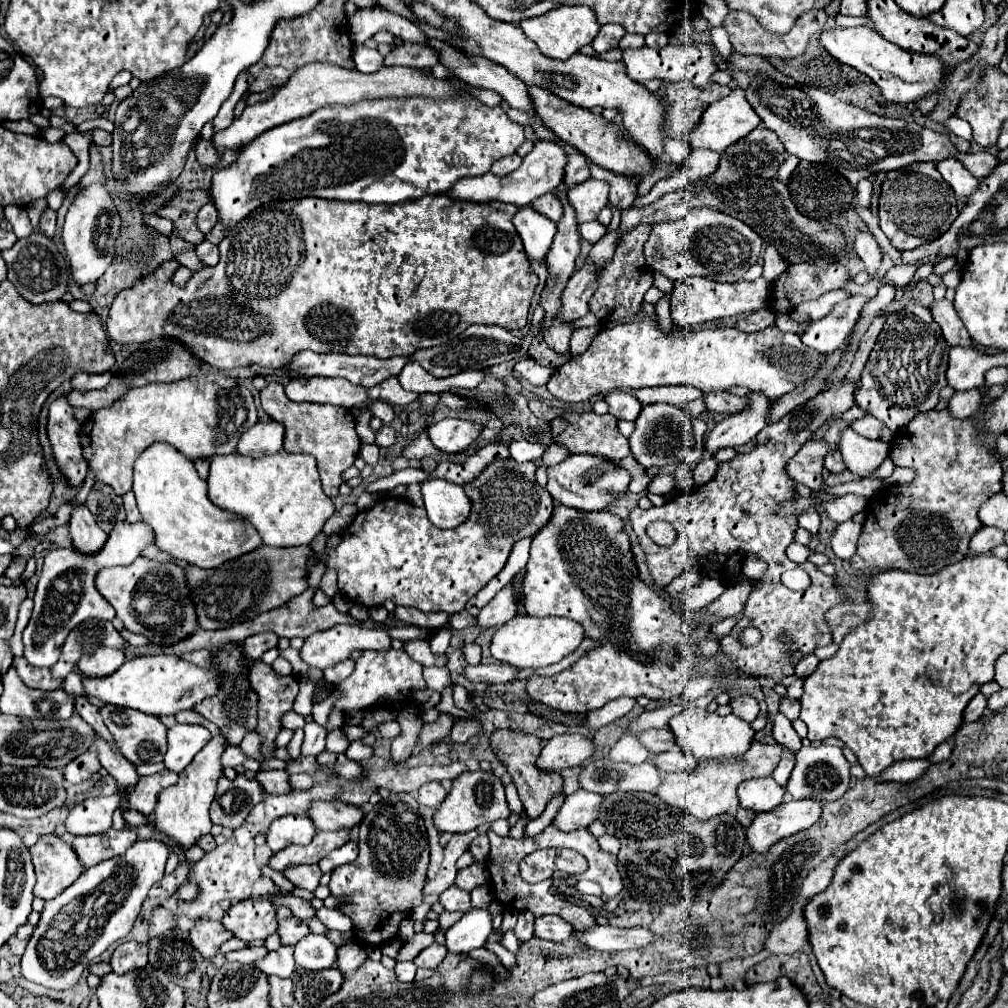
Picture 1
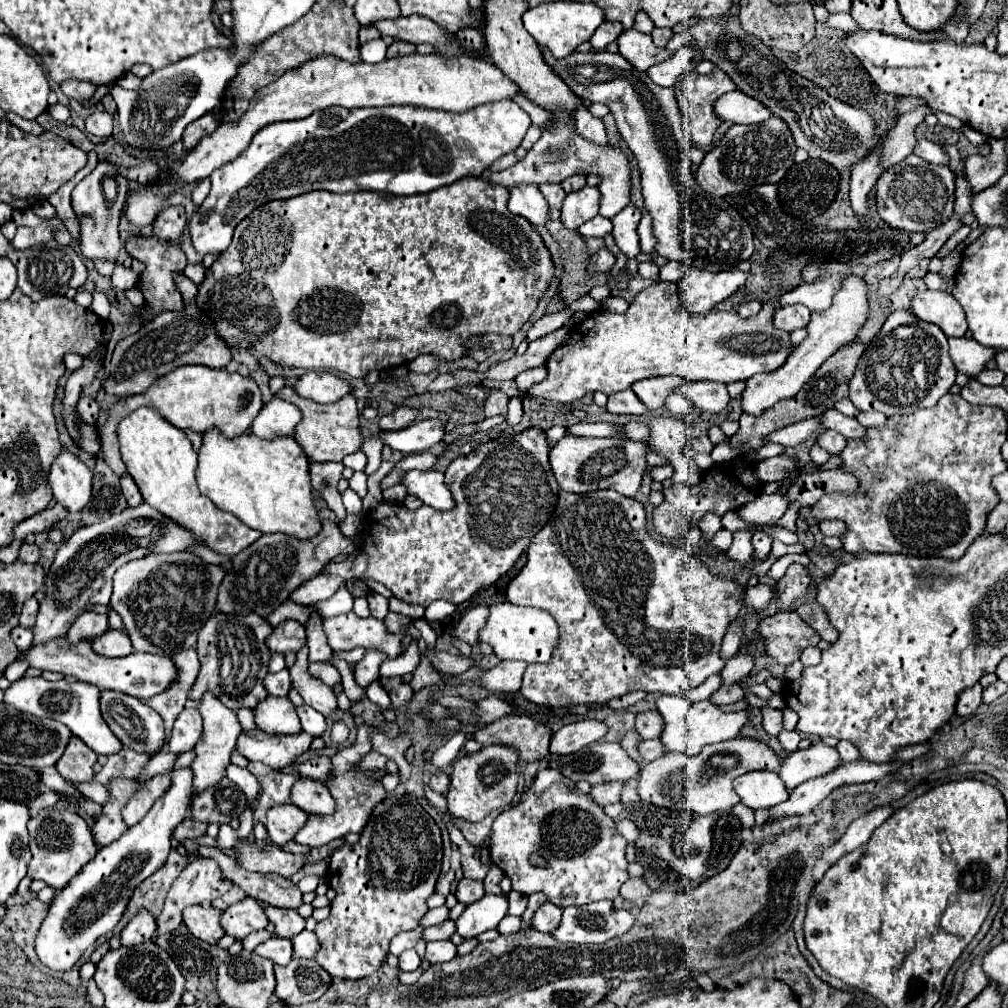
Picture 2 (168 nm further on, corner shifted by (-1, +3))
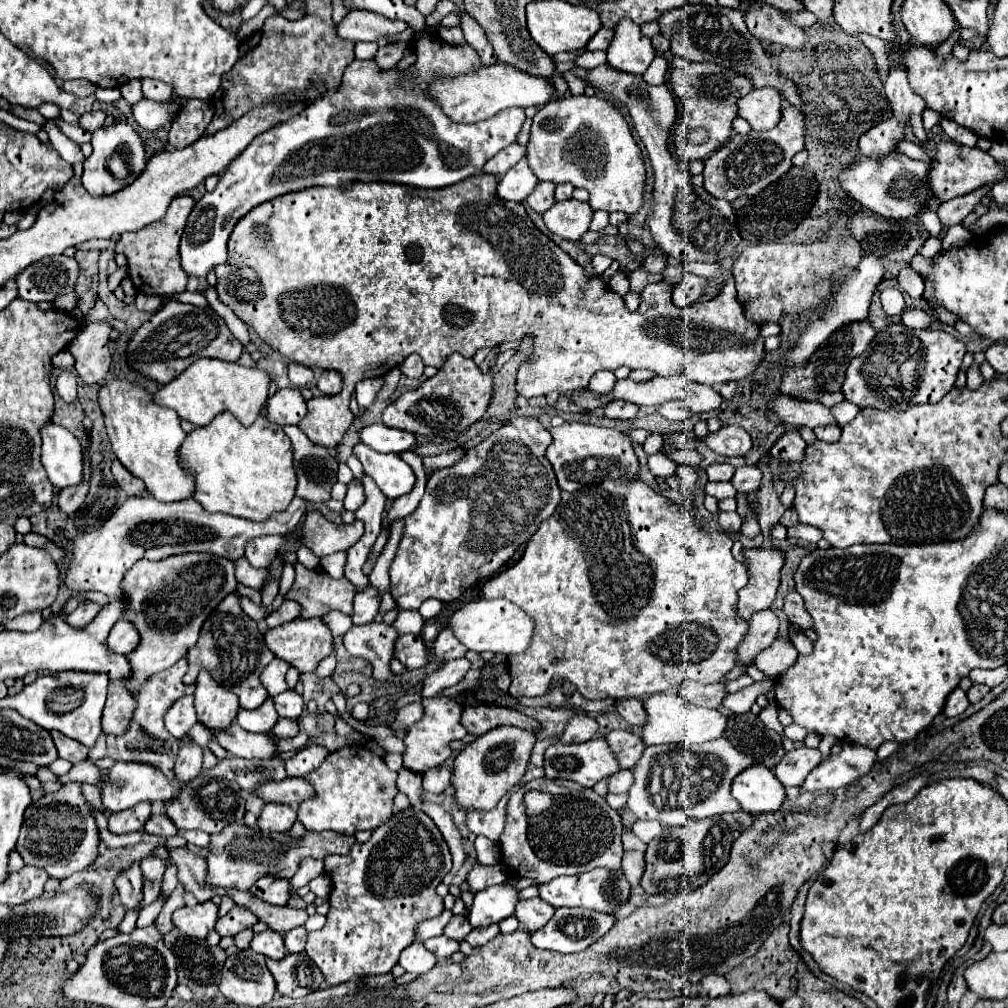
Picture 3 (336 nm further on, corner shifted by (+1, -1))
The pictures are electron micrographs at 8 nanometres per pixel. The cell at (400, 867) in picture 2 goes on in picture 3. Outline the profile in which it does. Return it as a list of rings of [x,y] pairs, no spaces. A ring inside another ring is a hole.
[[[418,808],[396,812],[386,824],[378,826],[372,832],[370,840],[364,846],[352,846],[346,856],[336,854],[324,858],[324,870],[332,880],[332,892],[328,896],[330,912],[322,930],[308,932],[306,954],[320,968],[326,982],[330,986],[338,986],[352,978],[388,974],[396,966],[400,952],[412,944],[414,926],[422,920],[442,914],[444,904],[442,898],[436,896],[436,886],[444,880],[450,868],[450,852],[440,830],[432,818]]]

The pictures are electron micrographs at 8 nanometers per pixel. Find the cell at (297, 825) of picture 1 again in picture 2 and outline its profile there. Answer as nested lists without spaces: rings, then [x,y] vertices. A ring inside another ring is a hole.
[[[294,804],[272,806],[266,812],[268,836],[272,838],[274,844],[284,846],[304,826],[306,818],[308,818],[308,814],[304,810],[298,810],[298,806],[294,806]]]

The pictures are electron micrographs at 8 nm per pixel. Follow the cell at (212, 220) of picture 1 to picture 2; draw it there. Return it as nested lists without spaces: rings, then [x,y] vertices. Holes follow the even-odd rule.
[[[204,178],[204,180],[200,180],[200,182],[198,182],[196,190],[192,192],[194,204],[196,204],[196,206],[200,206],[200,204],[204,202],[204,198],[208,196],[208,192],[210,192],[210,178]]]

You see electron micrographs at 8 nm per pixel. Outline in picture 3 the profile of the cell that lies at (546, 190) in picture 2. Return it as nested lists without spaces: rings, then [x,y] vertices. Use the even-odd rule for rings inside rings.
[[[540,182],[536,186],[536,190],[528,196],[528,206],[532,210],[536,210],[538,214],[544,214],[550,206],[554,206],[556,198],[554,198],[554,184],[552,182]]]

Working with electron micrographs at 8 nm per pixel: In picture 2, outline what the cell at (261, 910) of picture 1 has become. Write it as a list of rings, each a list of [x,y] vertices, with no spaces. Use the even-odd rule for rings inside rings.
[[[244,898],[236,904],[230,904],[222,914],[222,928],[226,934],[242,940],[254,930],[266,928],[268,918],[264,906],[254,898]]]

